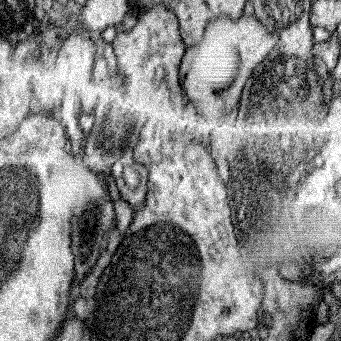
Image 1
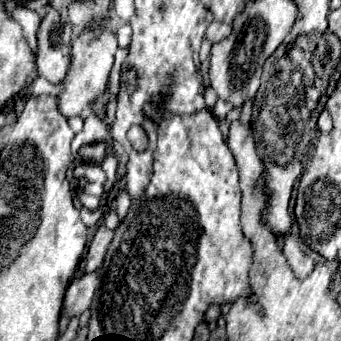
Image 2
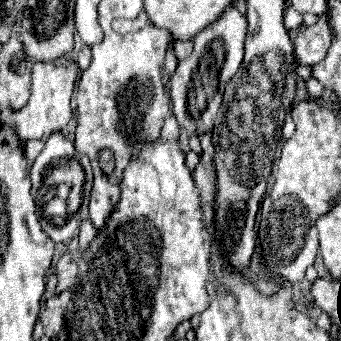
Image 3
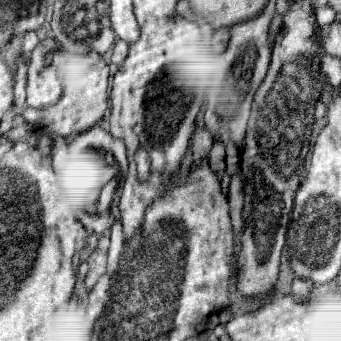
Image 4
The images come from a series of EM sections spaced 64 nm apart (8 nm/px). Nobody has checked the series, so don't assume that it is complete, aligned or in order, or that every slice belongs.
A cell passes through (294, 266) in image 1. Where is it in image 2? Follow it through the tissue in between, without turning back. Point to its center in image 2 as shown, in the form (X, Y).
(302, 265)

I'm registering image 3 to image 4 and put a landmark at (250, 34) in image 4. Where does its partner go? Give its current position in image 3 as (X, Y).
(218, 35)

